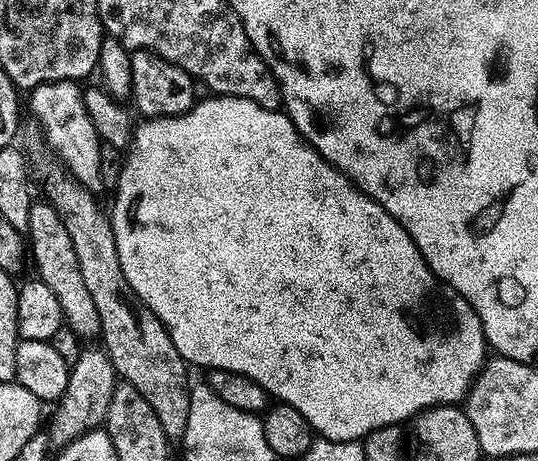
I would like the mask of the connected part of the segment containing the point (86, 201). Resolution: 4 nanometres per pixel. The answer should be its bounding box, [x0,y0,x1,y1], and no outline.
[43,168,190,442]

